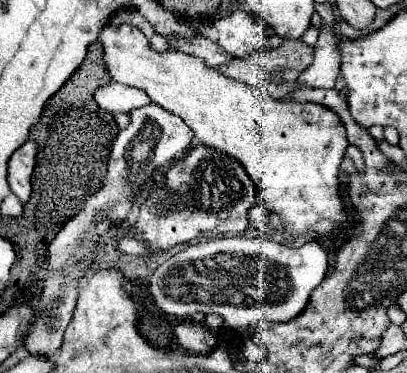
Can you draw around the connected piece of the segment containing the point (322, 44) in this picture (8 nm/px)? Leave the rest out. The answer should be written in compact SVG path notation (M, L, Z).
M325 28L319 34L319 40L315 44L315 56L313 62L303 74L299 76L299 82L309 88L333 88L335 80L339 76L339 48L337 48L337 30Z

